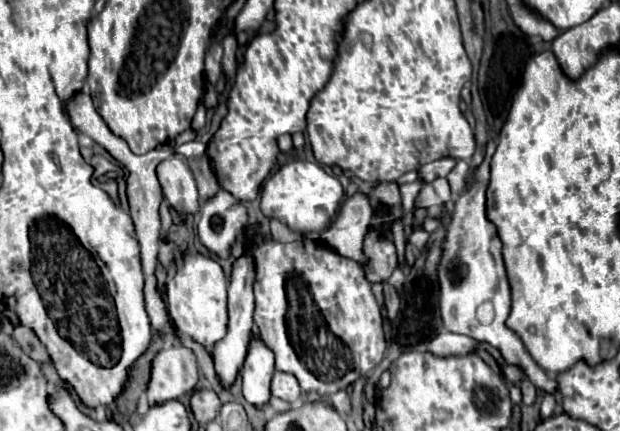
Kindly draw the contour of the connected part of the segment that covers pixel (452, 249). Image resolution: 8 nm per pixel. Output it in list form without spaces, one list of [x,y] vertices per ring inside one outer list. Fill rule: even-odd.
[[[487,144],[487,154],[483,164],[475,170],[473,186],[461,194],[461,198],[453,206],[451,224],[447,226],[443,258],[439,262],[439,284],[441,284],[441,318],[445,328],[455,334],[471,336],[479,342],[487,342],[493,348],[501,350],[507,364],[517,364],[525,370],[527,380],[531,380],[543,392],[553,394],[557,382],[541,370],[533,358],[525,352],[523,342],[517,338],[513,330],[505,326],[505,320],[511,310],[509,282],[505,276],[505,266],[501,258],[501,240],[497,236],[497,228],[489,222],[485,214],[485,190],[489,184],[489,160],[495,152],[495,144]],[[485,302],[493,306],[493,320],[489,324],[481,324],[477,320],[477,308]]]

